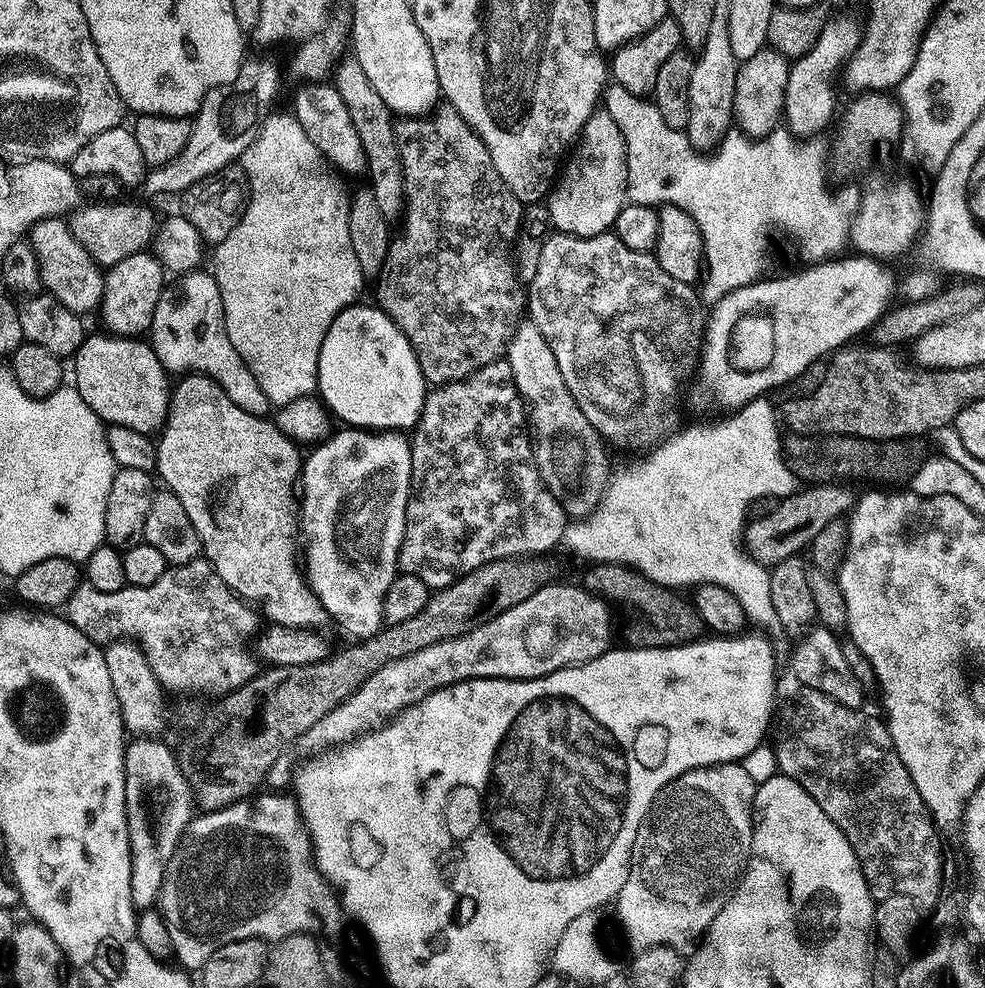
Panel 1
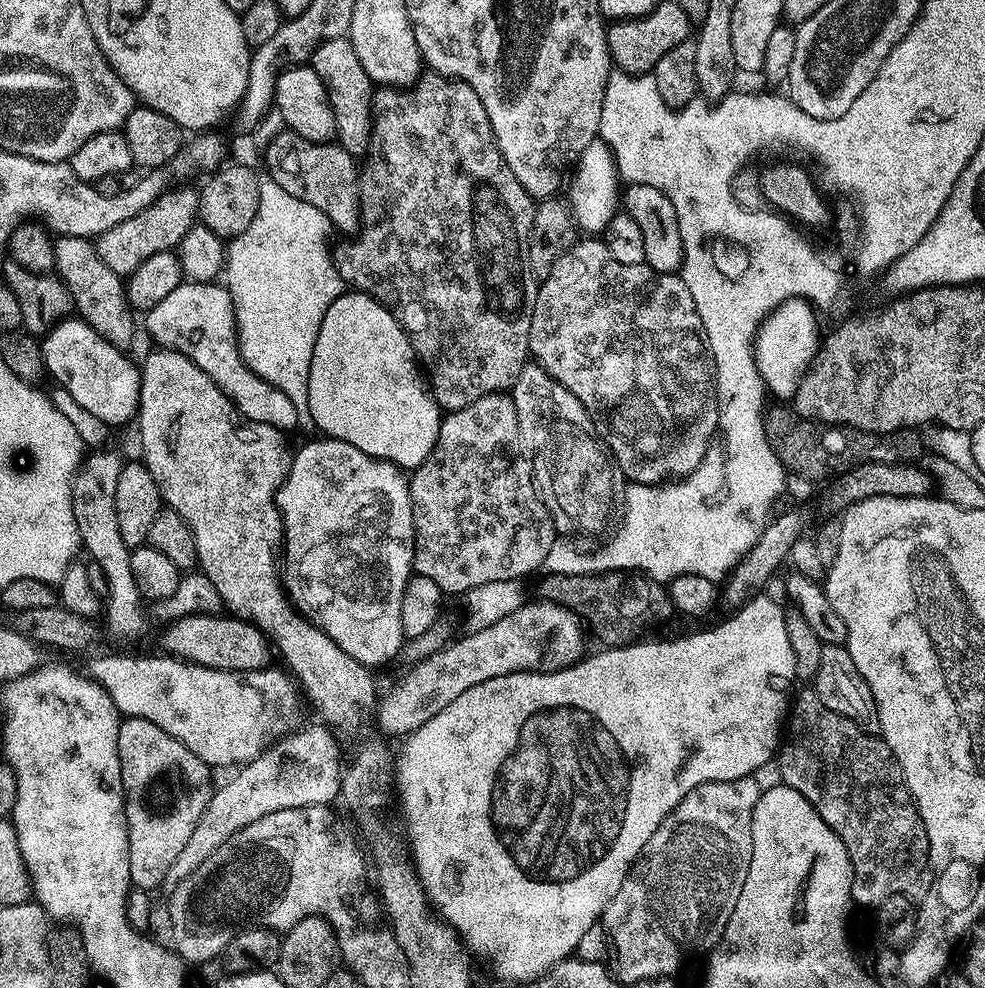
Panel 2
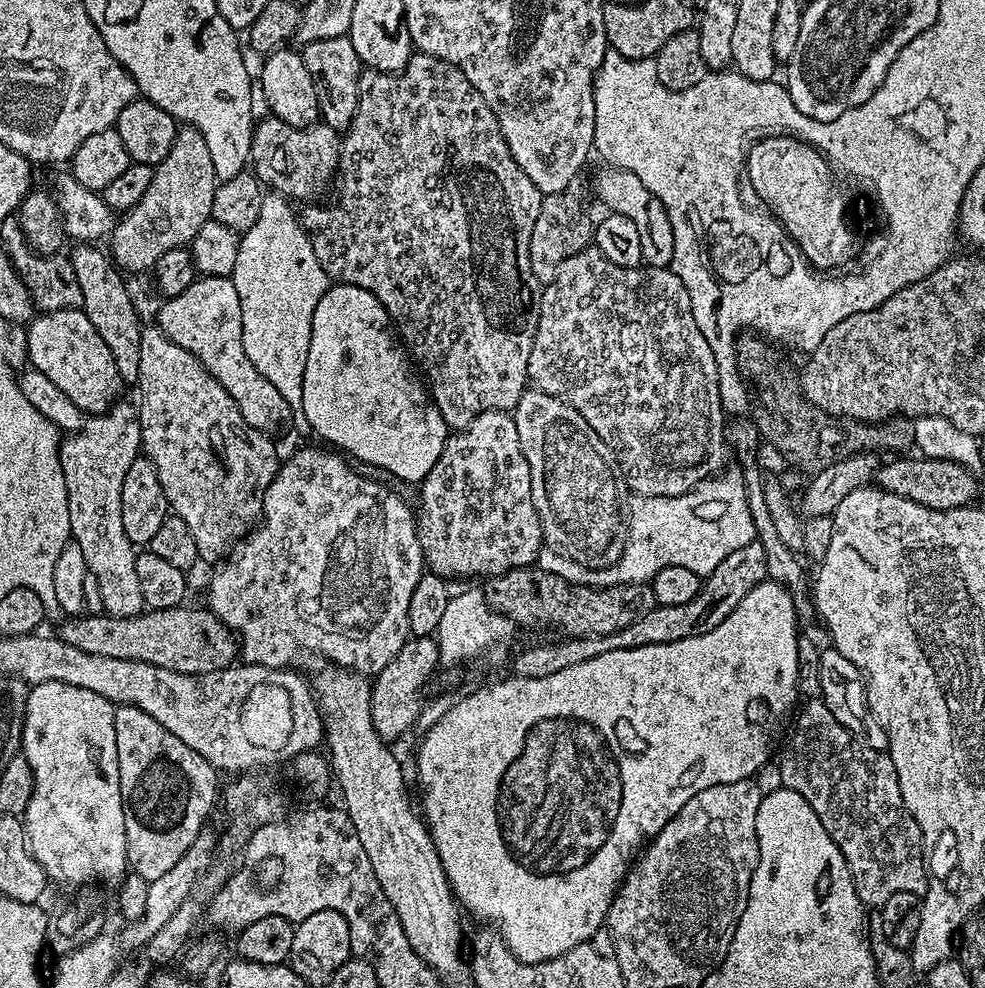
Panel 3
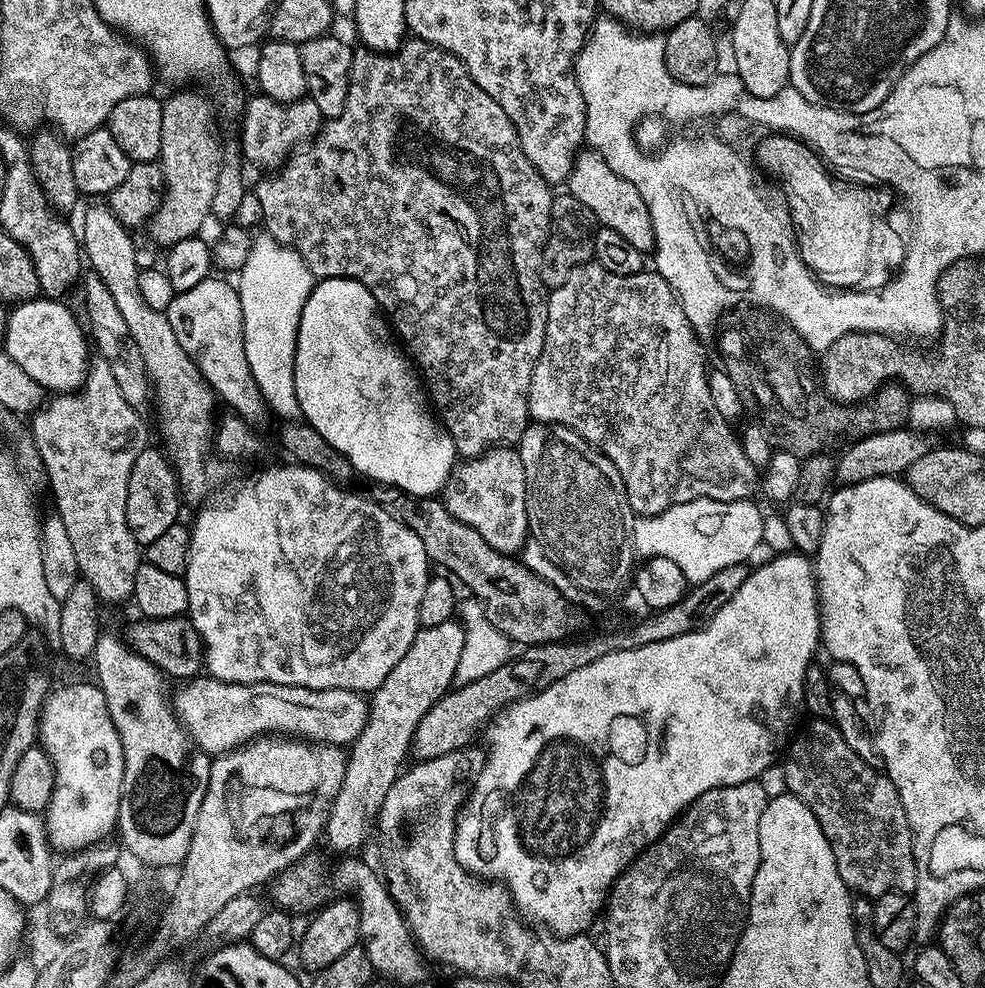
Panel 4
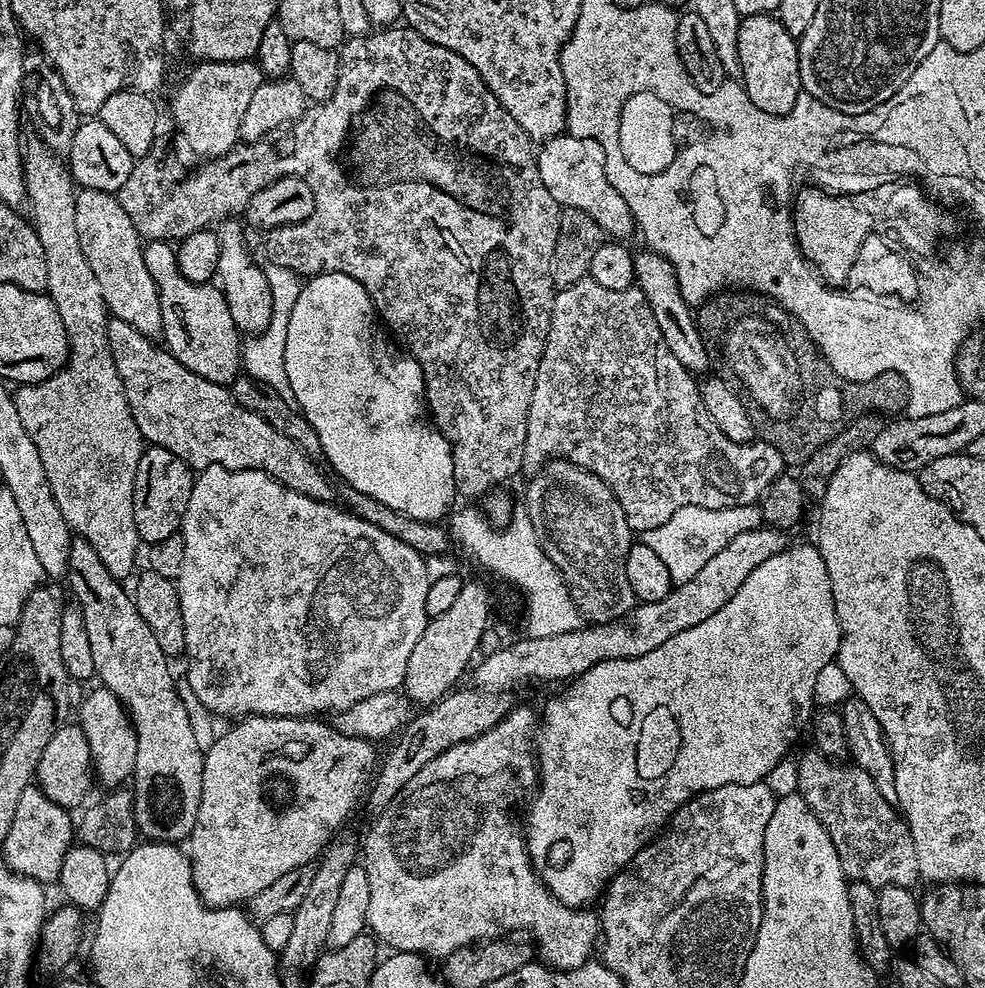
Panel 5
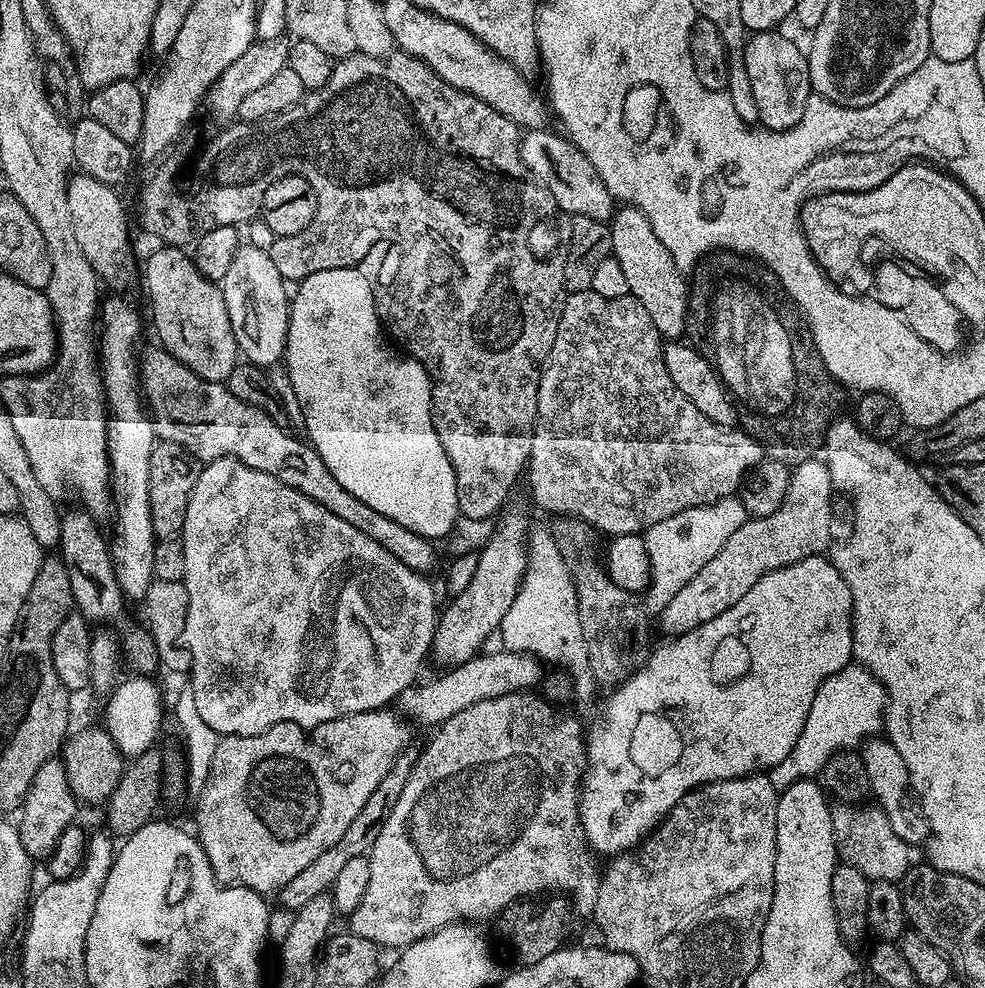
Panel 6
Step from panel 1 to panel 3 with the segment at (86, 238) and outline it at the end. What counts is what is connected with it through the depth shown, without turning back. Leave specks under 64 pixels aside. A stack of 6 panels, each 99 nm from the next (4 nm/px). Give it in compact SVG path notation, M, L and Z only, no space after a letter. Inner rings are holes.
M181 127L174 138L172 152L155 165L147 194L133 211L115 221L110 233L113 265L125 273L144 272L147 268L149 271L155 269L158 258L166 250L191 245L194 234L212 219L217 183L214 158L210 158L202 134L197 128Z

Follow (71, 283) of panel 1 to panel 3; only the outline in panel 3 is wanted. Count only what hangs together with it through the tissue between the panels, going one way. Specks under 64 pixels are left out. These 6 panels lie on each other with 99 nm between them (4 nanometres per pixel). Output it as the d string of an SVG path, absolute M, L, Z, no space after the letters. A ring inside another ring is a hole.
M84 242L73 252L70 259L74 266L74 275L78 278L78 286L82 289L82 311L90 318L90 326L110 346L110 354L114 354L114 362L118 366L118 374L125 385L135 385L140 379L138 374L138 354L142 346L142 323L136 313L136 304L124 285L125 277L121 269L115 267L107 255L99 252L99 247Z

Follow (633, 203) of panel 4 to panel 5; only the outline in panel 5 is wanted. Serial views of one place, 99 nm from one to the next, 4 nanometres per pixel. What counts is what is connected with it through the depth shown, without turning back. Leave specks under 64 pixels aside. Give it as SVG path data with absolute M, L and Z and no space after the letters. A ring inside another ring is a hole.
M561 134L552 140L543 141L536 152L538 174L542 178L542 186L550 190L550 198L564 208L582 210L582 214L590 214L594 222L598 222L605 237L624 242L631 232L637 231L636 219L626 204L626 198L610 186L607 174L604 173L604 151L594 138L578 138Z

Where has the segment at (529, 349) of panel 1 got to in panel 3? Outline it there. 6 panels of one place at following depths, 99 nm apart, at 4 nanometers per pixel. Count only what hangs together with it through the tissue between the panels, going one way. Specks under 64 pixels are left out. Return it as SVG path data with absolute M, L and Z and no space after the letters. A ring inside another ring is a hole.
M535 386L525 388L522 398L518 398L514 415L520 449L530 466L532 497L538 510L545 545L574 562L589 557L589 563L600 569L616 564L622 558L628 540L630 489L610 446L606 446L606 442L594 434L590 422L586 422L586 418L582 418L574 406Z

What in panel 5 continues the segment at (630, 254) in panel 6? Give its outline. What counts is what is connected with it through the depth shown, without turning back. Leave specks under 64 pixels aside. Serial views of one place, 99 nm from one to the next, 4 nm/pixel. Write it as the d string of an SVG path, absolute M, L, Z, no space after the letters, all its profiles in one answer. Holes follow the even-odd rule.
M643 251L634 254L636 286L642 290L647 302L650 303L651 312L655 316L655 321L658 322L663 341L666 342L674 358L682 363L684 369L695 376L705 375L710 366L710 356L706 348L707 341L696 324L691 305L685 302L681 291L678 290L673 266L656 252Z

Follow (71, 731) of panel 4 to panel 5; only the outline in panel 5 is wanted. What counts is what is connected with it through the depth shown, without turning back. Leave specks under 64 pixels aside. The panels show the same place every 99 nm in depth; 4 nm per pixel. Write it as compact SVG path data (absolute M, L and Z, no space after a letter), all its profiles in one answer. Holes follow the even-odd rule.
M96 686L96 689L80 704L78 723L88 736L88 746L92 755L95 775L108 786L120 786L131 777L136 761L138 742L136 732L132 729L132 719L128 711L110 689Z

